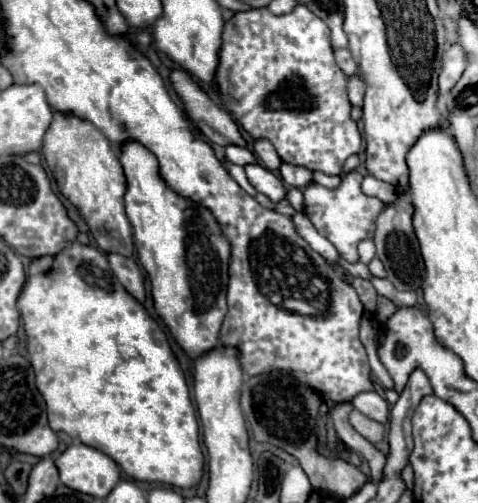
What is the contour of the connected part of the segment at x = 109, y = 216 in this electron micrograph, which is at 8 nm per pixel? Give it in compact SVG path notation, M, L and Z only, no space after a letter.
M55 113L53 123L43 139L41 155L45 157L45 163L57 183L59 193L63 193L79 211L99 249L103 249L107 255L119 253L123 257L131 257L133 233L125 215L123 201L127 179L119 163L117 151L101 135L101 131L95 129L89 121L81 121L79 117Z

